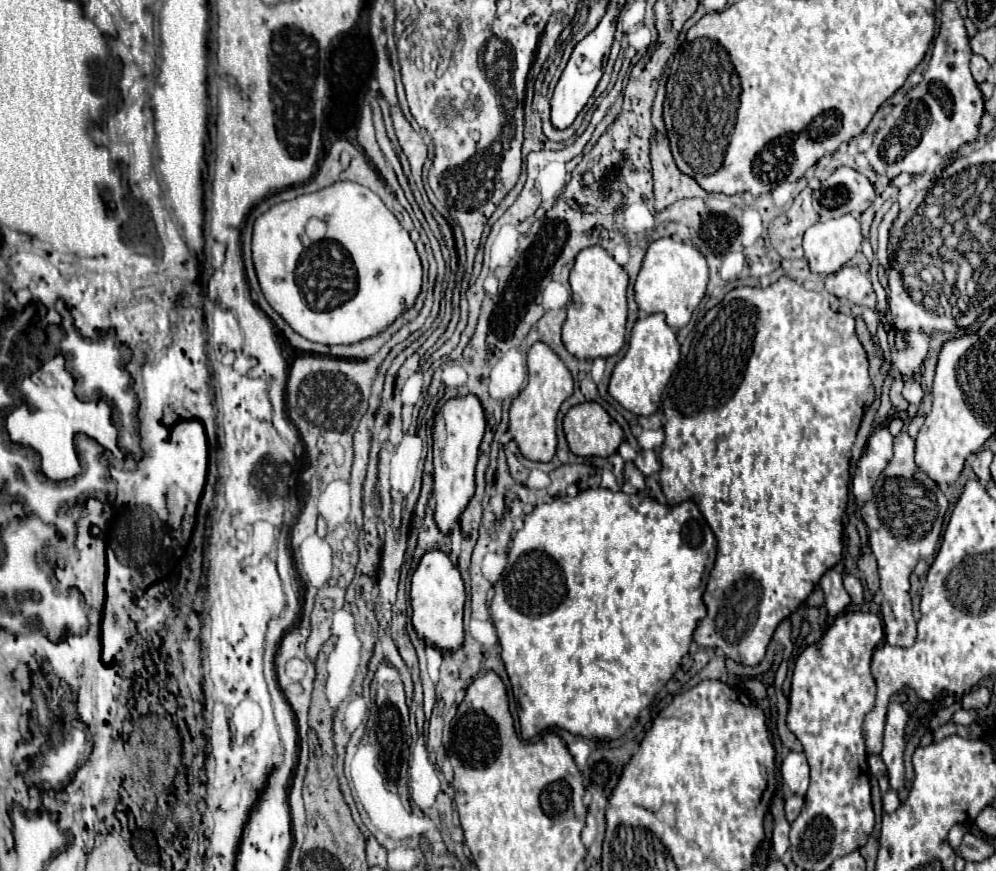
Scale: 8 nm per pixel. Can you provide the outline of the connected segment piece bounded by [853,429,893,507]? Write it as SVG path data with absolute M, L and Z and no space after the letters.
M889 429L875 431L869 437L865 453L861 455L857 471L853 475L853 495L857 507L863 507L867 501L871 501L871 487L891 461L891 455L893 455L893 435L889 433Z

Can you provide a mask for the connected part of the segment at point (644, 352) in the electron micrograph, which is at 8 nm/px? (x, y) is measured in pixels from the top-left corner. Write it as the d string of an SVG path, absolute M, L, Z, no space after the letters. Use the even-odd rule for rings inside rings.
M655 313L655 315L647 315L647 317L639 319L633 325L629 349L627 349L625 357L613 369L609 393L627 411L631 411L635 415L653 415L659 409L661 395L679 363L679 357L681 357L681 347L677 343L677 335L665 323L663 313Z

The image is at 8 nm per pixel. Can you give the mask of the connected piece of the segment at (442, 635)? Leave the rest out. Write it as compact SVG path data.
M441 551L425 553L411 579L413 627L417 637L441 651L459 651L463 647L463 603L463 581L449 555Z

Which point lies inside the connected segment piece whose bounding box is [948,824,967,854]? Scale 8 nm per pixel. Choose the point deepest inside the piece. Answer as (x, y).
(955, 835)

